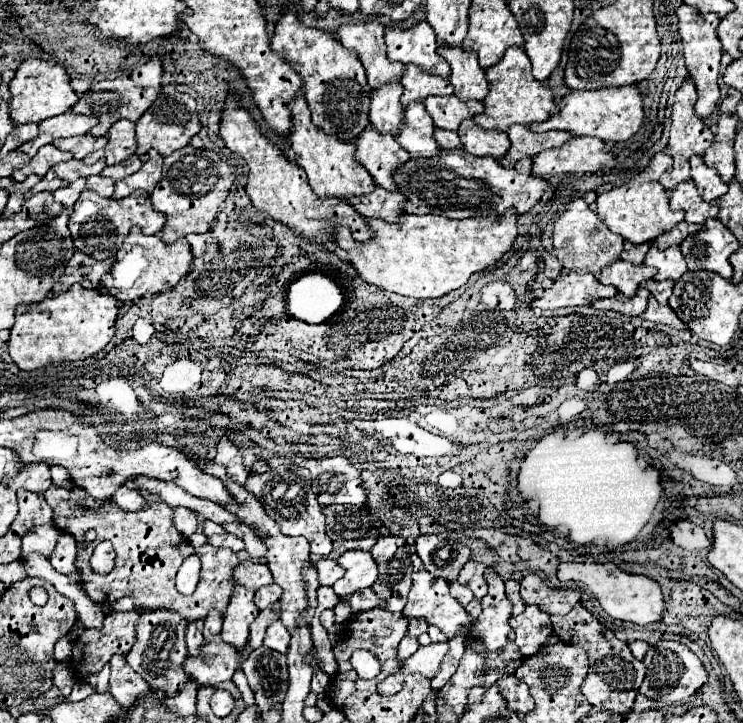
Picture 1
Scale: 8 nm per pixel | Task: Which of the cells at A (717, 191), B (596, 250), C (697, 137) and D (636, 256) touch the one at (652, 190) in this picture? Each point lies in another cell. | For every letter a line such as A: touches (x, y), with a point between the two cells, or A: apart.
A: apart
B: touches (611, 230)
C: touches (666, 170)
D: touches (637, 244)

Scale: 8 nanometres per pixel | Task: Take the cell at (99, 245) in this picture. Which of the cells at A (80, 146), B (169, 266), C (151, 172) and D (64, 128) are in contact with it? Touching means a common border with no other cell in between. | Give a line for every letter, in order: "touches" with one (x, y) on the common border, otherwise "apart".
A: apart
B: touches (127, 235)
C: touches (131, 193)
D: apart

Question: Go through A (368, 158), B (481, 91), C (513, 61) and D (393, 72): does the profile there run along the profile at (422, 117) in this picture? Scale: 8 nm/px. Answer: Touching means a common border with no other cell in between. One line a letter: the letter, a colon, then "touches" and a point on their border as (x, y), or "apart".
A: touches (403, 147)
B: apart
C: apart
D: apart

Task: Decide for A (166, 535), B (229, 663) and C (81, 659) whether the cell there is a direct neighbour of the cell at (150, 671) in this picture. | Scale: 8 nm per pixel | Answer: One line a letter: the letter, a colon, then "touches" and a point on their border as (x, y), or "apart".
A: touches (166, 609)
B: touches (183, 667)
C: touches (135, 633)

